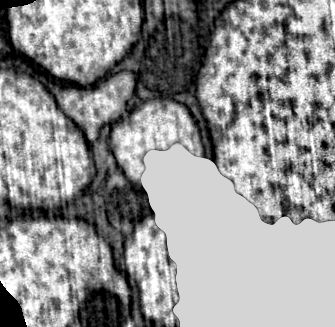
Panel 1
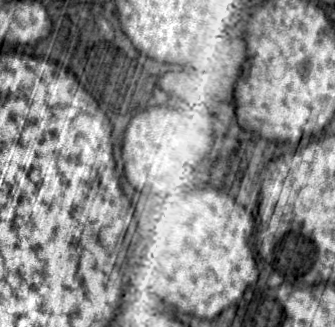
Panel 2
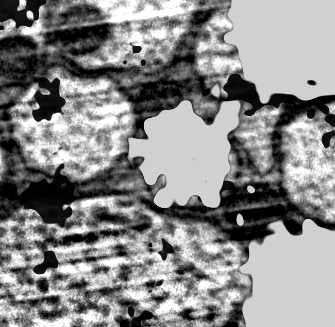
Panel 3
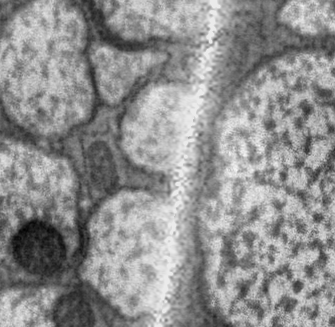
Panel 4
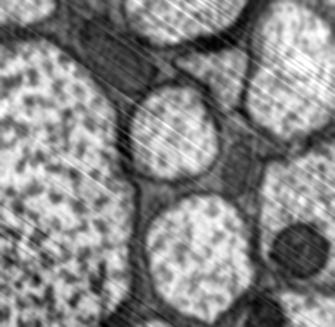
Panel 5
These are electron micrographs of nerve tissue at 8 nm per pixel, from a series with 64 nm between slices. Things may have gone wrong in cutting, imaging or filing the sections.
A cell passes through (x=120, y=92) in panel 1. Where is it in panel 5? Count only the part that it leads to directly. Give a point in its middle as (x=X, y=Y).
(x=224, y=70)

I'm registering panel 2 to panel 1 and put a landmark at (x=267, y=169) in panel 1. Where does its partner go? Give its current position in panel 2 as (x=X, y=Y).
(x=76, y=223)

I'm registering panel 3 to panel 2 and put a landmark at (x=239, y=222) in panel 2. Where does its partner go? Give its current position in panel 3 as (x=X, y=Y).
(x=103, y=89)

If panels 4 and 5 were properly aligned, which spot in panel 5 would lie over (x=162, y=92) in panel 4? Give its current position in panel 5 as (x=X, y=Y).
(x=175, y=99)

